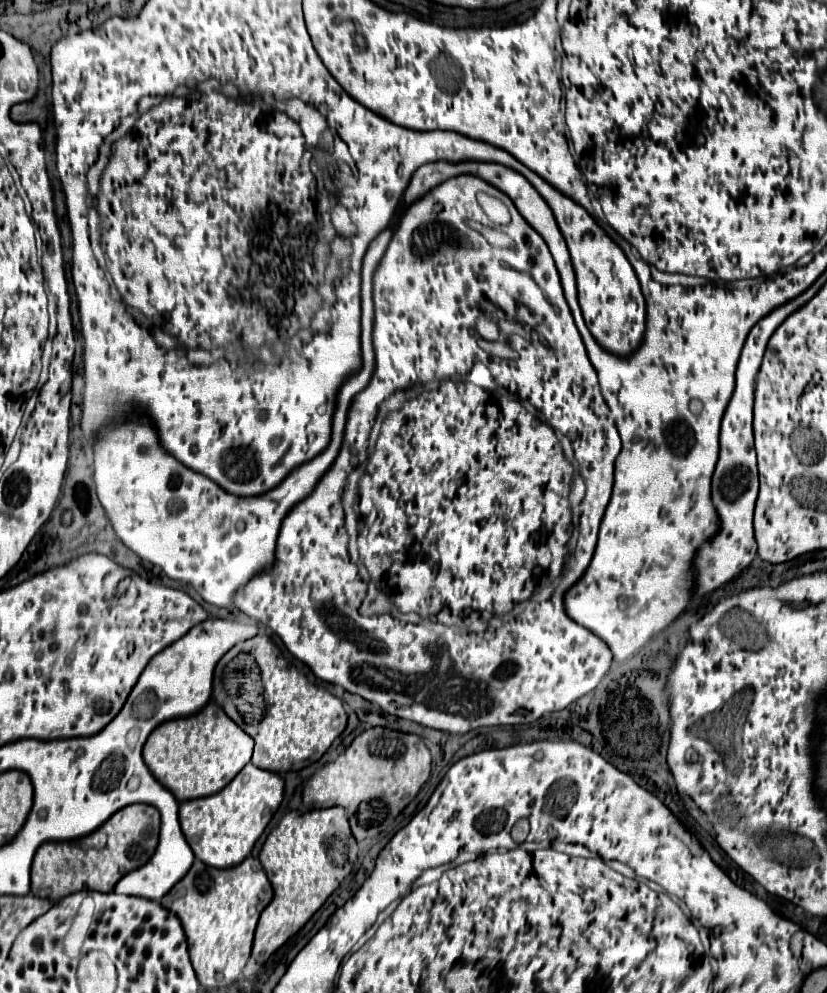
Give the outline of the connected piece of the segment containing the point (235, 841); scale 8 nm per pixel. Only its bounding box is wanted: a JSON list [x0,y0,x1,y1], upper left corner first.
[181,764,285,868]

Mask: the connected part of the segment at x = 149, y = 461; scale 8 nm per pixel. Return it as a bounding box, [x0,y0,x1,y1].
[93,228,393,608]

